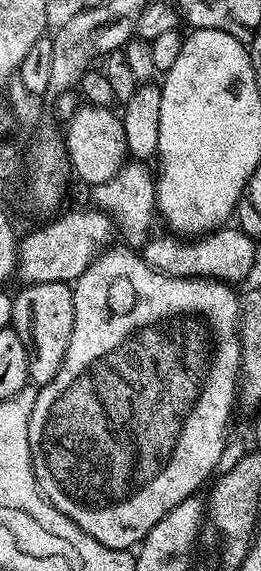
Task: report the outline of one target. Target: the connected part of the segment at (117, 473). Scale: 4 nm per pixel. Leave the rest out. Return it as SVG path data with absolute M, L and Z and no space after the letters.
M108 248L104 250L98 258L93 260L93 264L89 264L89 268L85 273L75 279L73 283L73 332L69 340L69 348L65 352L65 360L57 372L57 376L53 376L53 380L49 384L38 387L35 395L35 403L33 404L33 412L29 416L29 448L31 449L31 463L35 469L35 479L39 485L39 491L41 491L65 517L77 523L89 536L93 536L93 540L105 544L105 548L109 548L110 550L131 550L132 548L138 547L140 543L142 543L143 537L145 537L146 534L172 510L172 508L177 504L181 504L181 500L198 495L200 493L199 489L203 486L203 481L218 468L219 461L223 458L223 449L227 446L227 425L231 422L231 409L237 406L237 391L241 385L241 363L243 360L243 347L239 343L241 298L238 293L234 294L234 292L231 291L234 289L232 289L228 283L209 278L170 278L168 274L158 274L156 270L150 270L150 268L143 263L142 257L140 257L134 249L115 249L116 248Z

